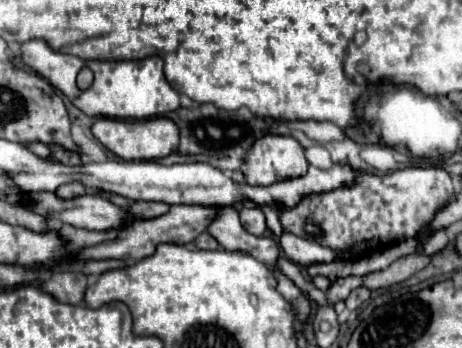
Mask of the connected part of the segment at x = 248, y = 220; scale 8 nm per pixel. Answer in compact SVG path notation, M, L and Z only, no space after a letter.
M242 208L240 220L244 228L254 236L262 236L266 232L266 218L264 218L264 212L258 208Z

